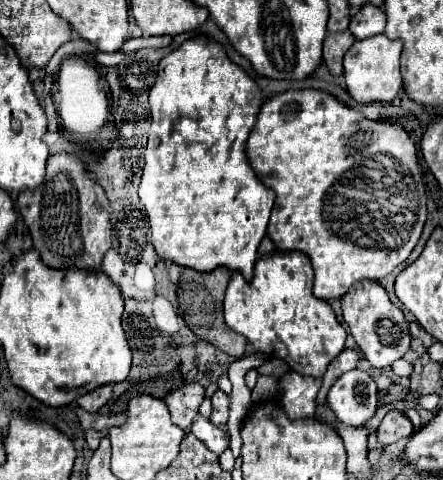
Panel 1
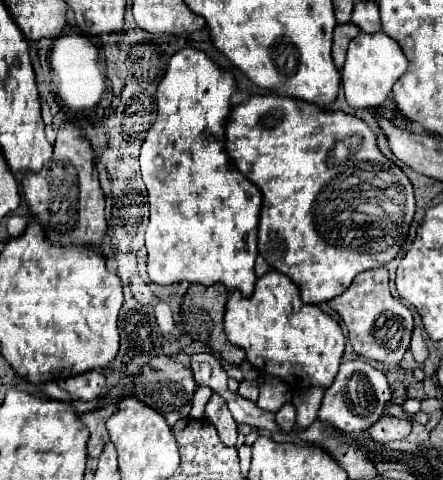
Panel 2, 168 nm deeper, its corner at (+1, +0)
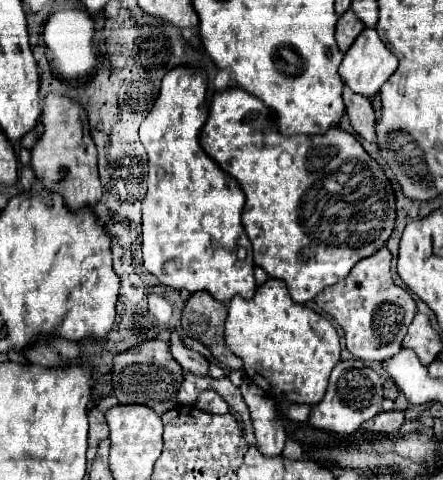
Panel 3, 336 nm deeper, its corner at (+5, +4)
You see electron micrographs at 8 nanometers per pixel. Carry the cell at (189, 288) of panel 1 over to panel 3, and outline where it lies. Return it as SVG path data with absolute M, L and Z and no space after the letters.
M194 293L182 311L182 329L186 337L202 341L216 361L232 371L242 369L242 359L238 359L224 343L224 321L226 305L216 301L210 293Z

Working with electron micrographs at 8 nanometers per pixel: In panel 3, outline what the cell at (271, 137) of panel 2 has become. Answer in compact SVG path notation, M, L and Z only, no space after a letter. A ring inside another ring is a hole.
M230 87L230 89L224 89L224 91L218 91L212 99L212 105L210 105L210 113L208 113L208 119L200 131L200 145L202 149L206 151L206 155L210 159L214 159L230 177L236 179L236 183L242 187L244 195L246 195L246 205L242 209L242 225L246 229L246 235L250 237L250 243L252 243L252 251L254 251L254 263L258 267L262 267L268 277L272 279L280 279L286 283L288 291L290 291L290 297L296 301L296 303L306 303L306 301L312 301L324 287L328 285L334 285L338 281L342 281L348 271L364 257L370 257L372 253L376 253L378 249L382 249L388 241L388 237L392 235L392 227L394 227L394 219L396 219L396 209L394 209L394 203L396 203L396 197L394 197L394 191L392 191L392 185L388 181L388 177L384 175L382 167L364 151L364 147L360 145L360 141L342 131L340 127L336 129L330 129L326 135L280 135L276 131L276 125L274 125L274 119L272 119L272 113L270 109L266 109L266 105L262 105L262 101L258 101L256 97L252 97L250 93L246 93L244 89L238 89L238 87ZM334 183L334 189L328 189L328 185Z

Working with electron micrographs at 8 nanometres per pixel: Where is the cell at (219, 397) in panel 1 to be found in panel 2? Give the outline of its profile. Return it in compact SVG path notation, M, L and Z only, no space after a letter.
M216 393L210 397L210 401L206 405L204 419L210 421L216 427L216 431L218 431L224 445L230 445L230 447L236 445L236 437L238 437L236 421L234 421L232 413L228 411L226 401L222 401L222 397L218 397Z

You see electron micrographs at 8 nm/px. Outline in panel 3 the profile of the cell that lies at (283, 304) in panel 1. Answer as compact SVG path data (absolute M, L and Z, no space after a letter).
M268 279L262 287L258 287L256 295L250 301L242 301L238 295L230 299L224 339L230 351L244 361L246 377L258 387L262 387L264 393L268 393L278 405L280 403L316 405L318 401L322 401L328 387L328 377L334 365L340 361L340 337L334 325L322 315L314 313L312 309L294 303L288 295L284 281L276 279Z

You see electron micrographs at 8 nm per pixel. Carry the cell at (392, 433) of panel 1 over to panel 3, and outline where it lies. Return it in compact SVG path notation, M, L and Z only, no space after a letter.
M382 411L378 417L372 417L370 421L362 423L362 429L368 433L396 433L404 423L402 411Z

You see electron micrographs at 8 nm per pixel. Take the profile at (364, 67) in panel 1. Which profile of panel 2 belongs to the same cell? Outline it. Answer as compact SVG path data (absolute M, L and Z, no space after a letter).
M382 31L370 35L358 33L358 37L354 37L354 41L350 41L348 45L346 63L342 69L342 87L348 105L356 109L380 107L390 97L392 85L406 73L406 69L408 69L408 59L392 37L388 37Z

